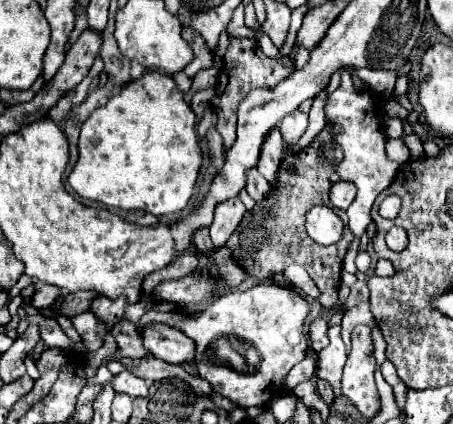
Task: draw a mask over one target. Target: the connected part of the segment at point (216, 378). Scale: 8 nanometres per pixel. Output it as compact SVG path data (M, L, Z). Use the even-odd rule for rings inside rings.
M260 283L250 287L248 291L230 291L216 299L200 317L182 317L180 313L166 313L162 323L178 327L188 337L196 341L196 367L202 379L206 379L216 393L230 399L238 407L262 405L266 407L272 399L284 393L284 375L288 375L290 367L300 363L308 351L306 339L306 317L310 313L310 305L306 297L296 293L290 287L282 287L276 283ZM220 337L236 337L240 341L250 343L260 351L260 363L256 365L254 375L246 375L228 367L226 363L216 363L208 359L208 349Z

